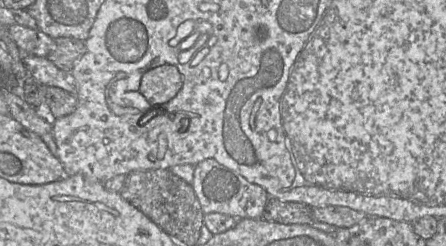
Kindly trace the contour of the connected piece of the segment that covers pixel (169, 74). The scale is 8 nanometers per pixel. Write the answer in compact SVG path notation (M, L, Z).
M170 64L146 71L140 82L139 92L152 107L159 107L172 100L182 88L182 74Z

